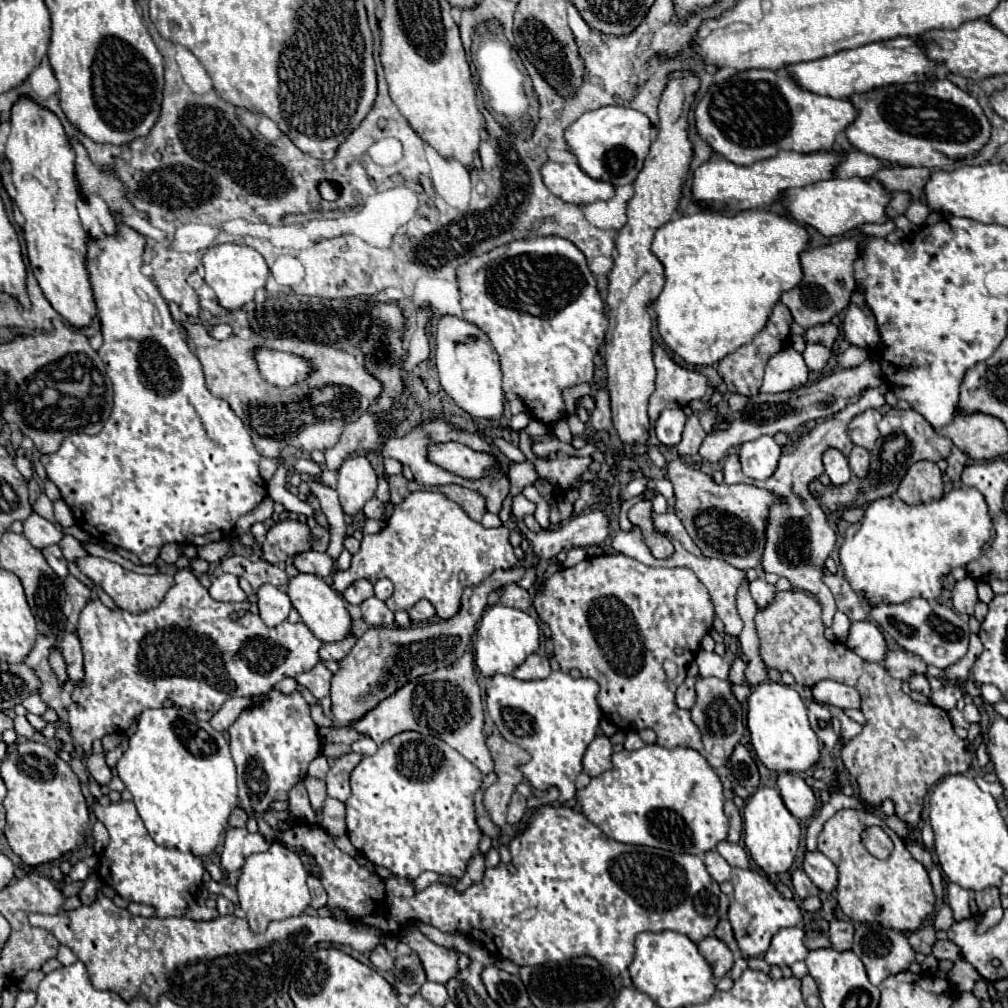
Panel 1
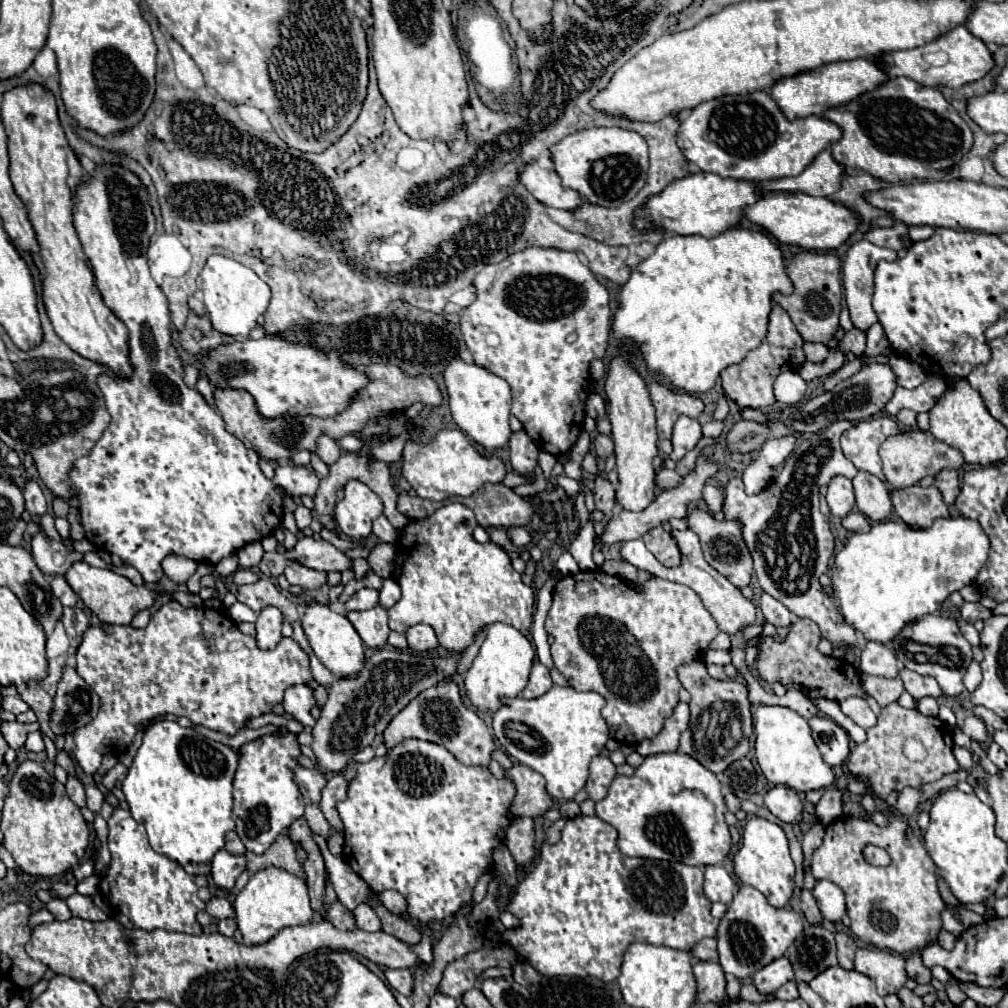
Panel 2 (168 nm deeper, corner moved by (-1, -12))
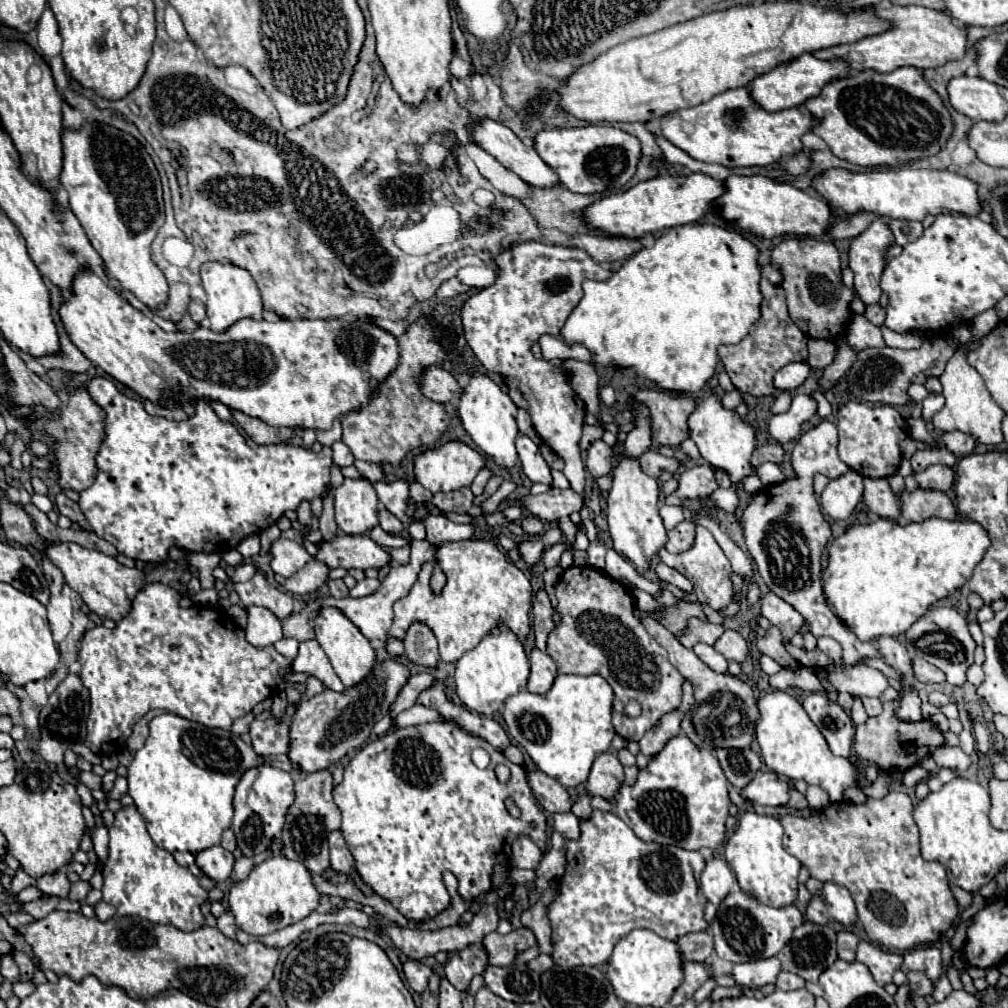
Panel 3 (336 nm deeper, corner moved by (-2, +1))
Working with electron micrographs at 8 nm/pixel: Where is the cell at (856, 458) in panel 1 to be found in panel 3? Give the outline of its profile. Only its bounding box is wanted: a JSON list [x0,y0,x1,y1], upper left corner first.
[863,479,901,521]

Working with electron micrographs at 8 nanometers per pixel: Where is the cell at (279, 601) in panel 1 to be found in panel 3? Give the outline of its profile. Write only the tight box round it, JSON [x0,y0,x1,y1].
[245,607,283,647]

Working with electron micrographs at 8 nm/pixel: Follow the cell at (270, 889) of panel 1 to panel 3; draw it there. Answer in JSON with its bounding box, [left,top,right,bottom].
[227,857,321,937]

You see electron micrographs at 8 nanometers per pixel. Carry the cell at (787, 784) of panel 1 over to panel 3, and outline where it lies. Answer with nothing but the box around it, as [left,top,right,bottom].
[741,771,789,805]

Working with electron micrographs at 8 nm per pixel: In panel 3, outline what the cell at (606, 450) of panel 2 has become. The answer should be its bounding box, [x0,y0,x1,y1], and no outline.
[585,441,613,479]

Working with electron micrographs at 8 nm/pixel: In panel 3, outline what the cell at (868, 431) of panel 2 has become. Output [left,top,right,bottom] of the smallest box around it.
[837,401,909,477]

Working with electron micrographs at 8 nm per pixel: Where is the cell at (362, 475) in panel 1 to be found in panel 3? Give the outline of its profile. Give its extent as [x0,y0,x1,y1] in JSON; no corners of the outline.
[333,479,379,535]

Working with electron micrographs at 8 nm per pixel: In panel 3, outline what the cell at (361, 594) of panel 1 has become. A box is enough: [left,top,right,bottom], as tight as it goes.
[349,579,381,597]

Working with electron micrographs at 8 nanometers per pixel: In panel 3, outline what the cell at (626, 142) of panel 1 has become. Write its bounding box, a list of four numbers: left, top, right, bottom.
[535,125,641,193]

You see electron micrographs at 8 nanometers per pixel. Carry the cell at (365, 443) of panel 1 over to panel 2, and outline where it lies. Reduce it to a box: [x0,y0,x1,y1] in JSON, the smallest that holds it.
[314,450,408,530]

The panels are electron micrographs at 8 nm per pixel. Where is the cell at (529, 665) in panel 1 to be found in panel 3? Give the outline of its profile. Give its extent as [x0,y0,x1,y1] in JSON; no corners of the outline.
[527,647,559,693]

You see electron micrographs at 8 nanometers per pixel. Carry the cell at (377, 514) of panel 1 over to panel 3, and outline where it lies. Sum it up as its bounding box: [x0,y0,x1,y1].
[379,509,405,535]

